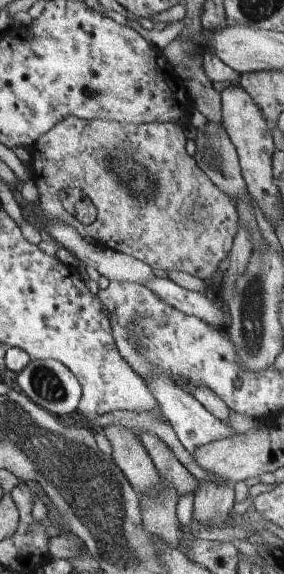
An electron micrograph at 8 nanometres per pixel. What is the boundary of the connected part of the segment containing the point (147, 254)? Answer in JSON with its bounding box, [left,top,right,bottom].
[29,116,240,281]

